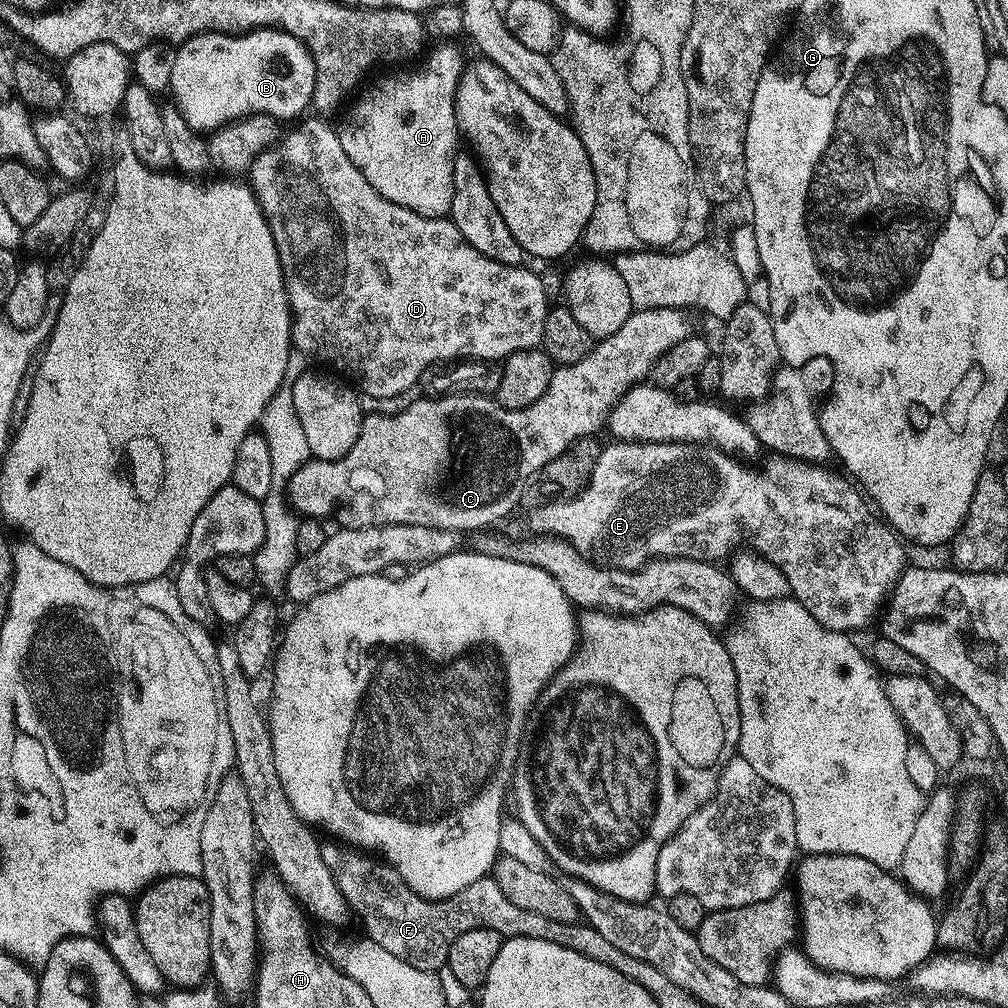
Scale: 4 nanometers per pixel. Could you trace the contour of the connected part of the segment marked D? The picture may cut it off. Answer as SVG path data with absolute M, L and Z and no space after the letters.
M308 120L305 124L299 124L295 125L296 132L265 149L250 169L252 193L256 195L260 209L274 234L284 275L284 289L288 295L288 311L292 314L292 342L297 353L305 352L320 363L317 365L327 366L341 377L351 378L365 397L368 395L376 400L388 400L391 396L402 395L407 388L415 389L419 385L421 374L435 365L456 362L461 358L500 362L515 352L541 347L550 301L544 293L543 282L527 266L506 265L480 253L463 237L451 218L426 218L422 214L414 214L414 210L406 210L382 198L382 194L378 194L378 190L374 190L374 186L366 182L358 166L354 166L354 162L346 158L346 150L342 150L342 142L334 128L320 120Z

